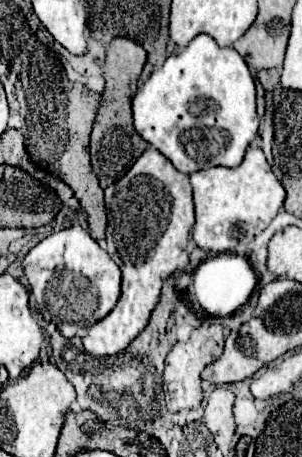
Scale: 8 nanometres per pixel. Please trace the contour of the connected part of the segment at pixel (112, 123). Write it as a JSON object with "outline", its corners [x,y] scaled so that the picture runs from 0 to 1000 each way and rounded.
{"outline":[[[381,81],[354,103],[354,129],[341,147],[354,186],[301,287],[301,361],[341,414],[394,396],[421,379],[421,361],[434,370],[440,357],[460,348],[460,339],[493,322],[493,313],[447,291],[434,260],[434,217],[454,199],[454,173],[474,155],[480,125],[487,125],[480,107],[414,81]]]}

